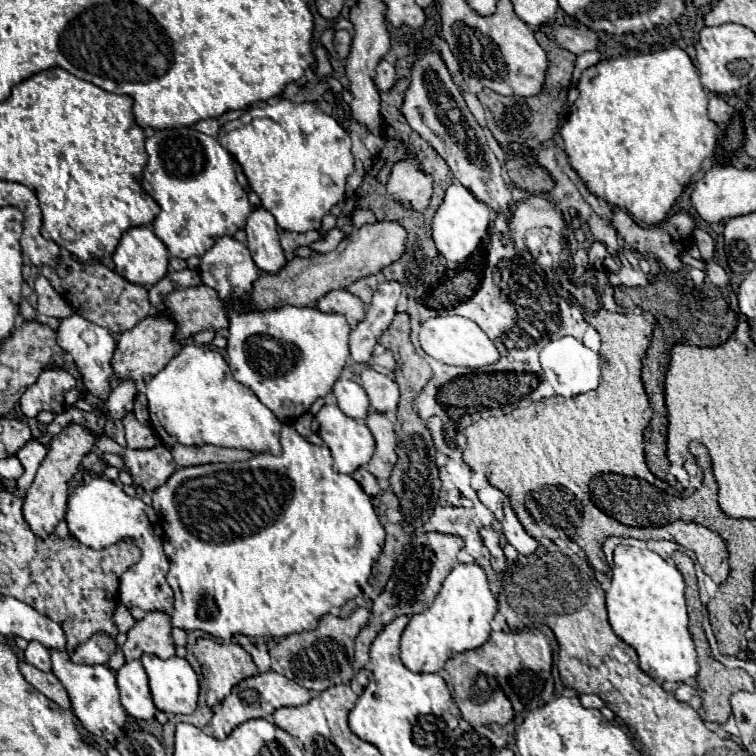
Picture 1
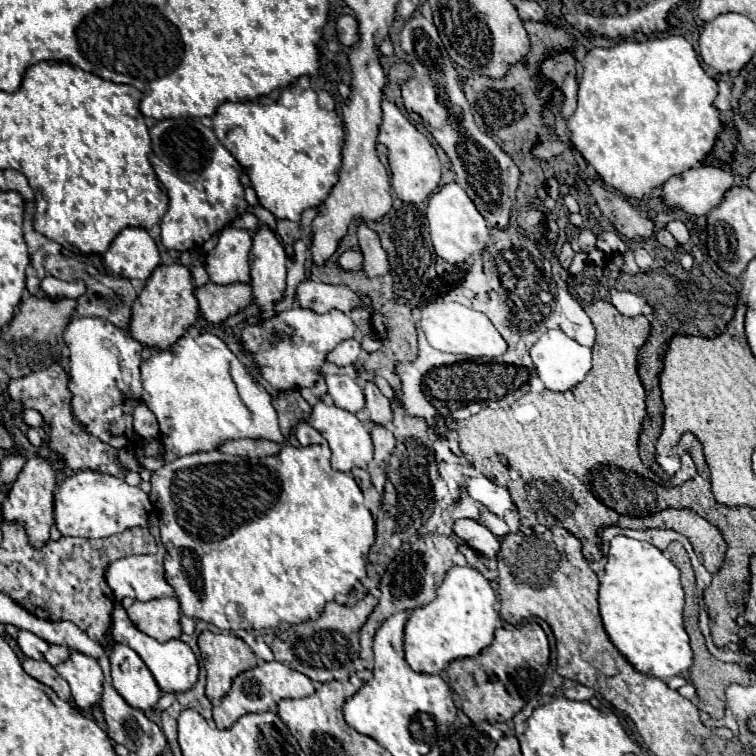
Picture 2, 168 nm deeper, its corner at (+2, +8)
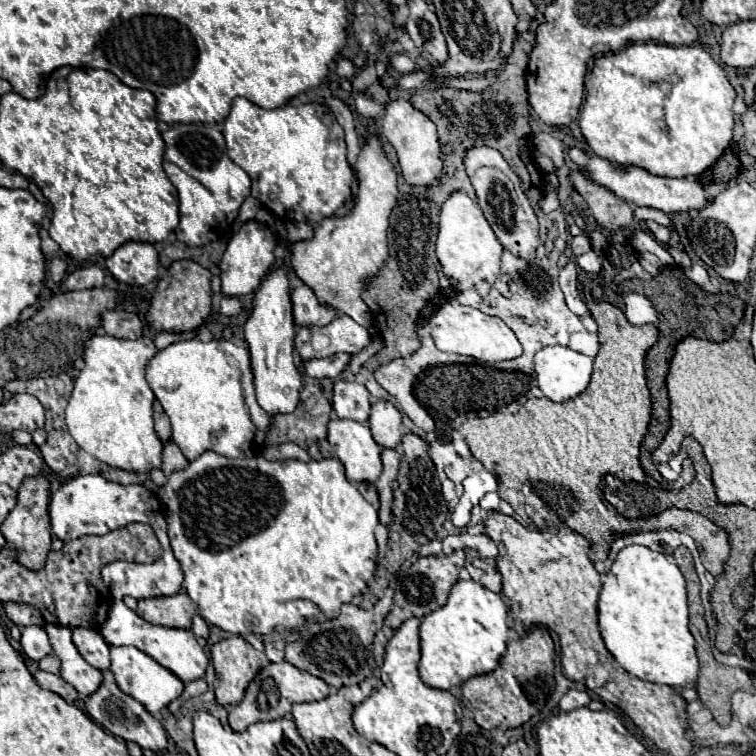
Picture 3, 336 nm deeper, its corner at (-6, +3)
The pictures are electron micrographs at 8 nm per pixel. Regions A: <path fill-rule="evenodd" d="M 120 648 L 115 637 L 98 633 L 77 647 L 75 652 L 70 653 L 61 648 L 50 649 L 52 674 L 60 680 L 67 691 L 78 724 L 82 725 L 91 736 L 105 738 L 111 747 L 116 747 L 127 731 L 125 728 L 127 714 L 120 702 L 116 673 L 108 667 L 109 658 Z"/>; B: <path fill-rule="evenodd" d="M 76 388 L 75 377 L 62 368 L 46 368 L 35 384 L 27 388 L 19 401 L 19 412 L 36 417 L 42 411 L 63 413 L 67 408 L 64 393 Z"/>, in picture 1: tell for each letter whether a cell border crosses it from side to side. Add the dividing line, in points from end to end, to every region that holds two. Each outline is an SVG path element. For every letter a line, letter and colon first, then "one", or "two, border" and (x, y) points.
A: two, border (70, 653), (70, 657), (76, 663), (107, 665)
B: one

